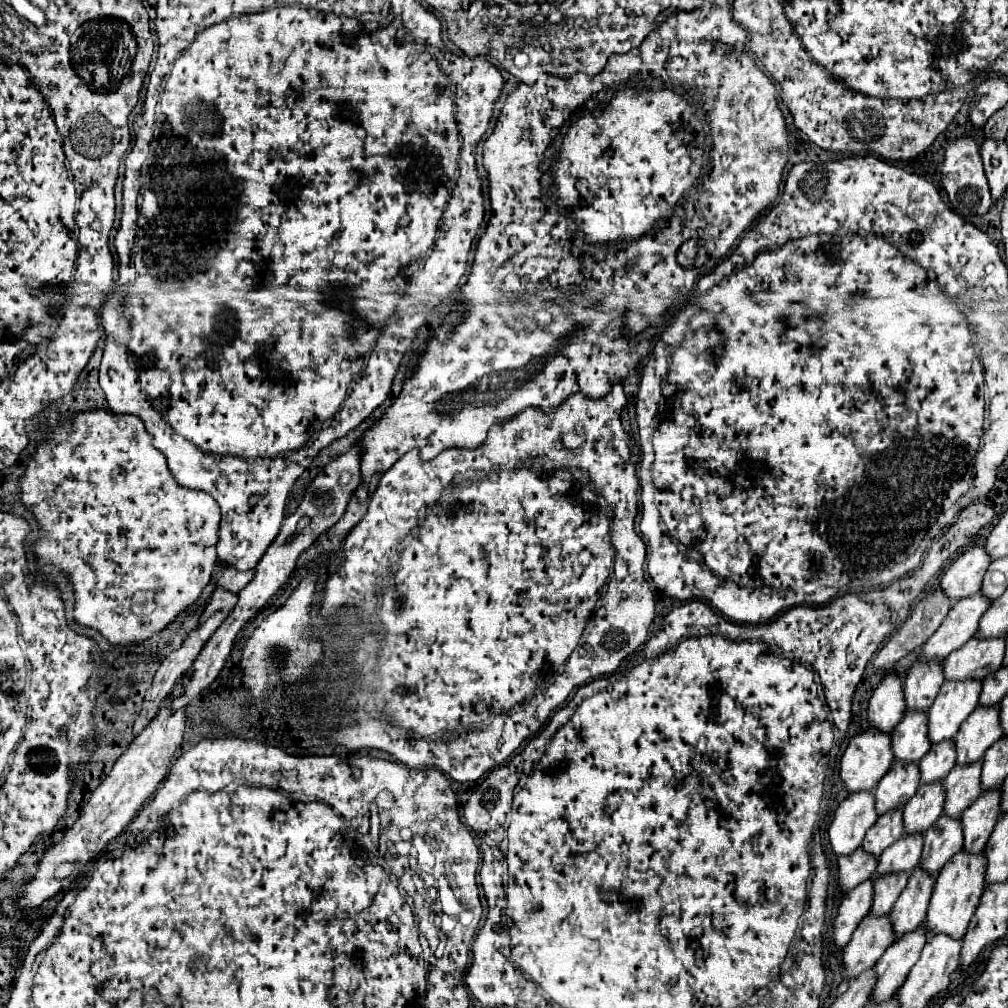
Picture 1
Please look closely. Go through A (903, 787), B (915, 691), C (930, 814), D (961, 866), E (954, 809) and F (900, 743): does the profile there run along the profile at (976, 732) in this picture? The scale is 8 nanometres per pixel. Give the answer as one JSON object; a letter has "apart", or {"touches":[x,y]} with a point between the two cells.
{"A":"apart","B":"apart","C":"apart","D":"apart","E":{"touches":[969,763]},"F":"apart"}

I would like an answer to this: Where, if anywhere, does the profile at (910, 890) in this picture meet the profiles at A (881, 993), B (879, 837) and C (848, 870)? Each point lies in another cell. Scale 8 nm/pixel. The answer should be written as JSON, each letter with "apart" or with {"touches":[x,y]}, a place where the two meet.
{"A":{"touches":[908,932]},"B":"apart","C":"apart"}

